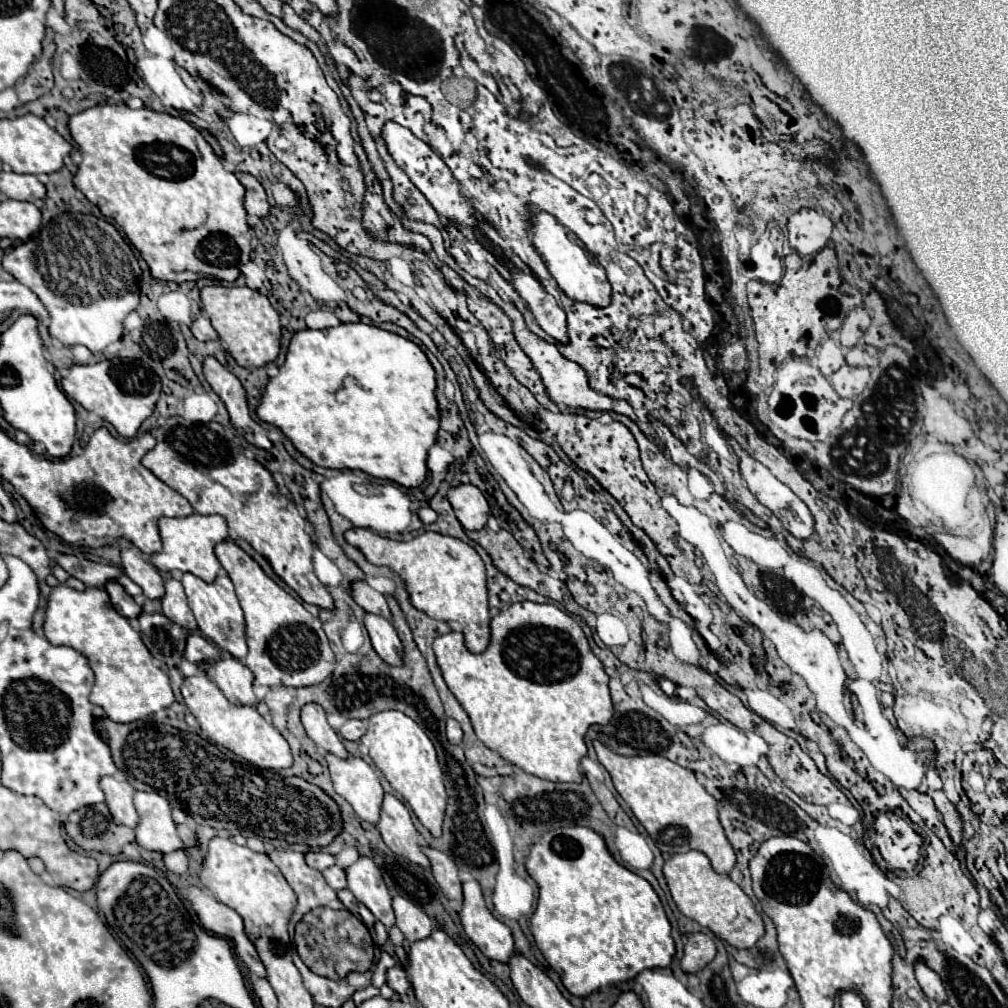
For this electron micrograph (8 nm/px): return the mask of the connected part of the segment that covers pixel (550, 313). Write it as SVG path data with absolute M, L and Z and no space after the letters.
M512 266L510 274L512 274L514 290L520 294L520 298L526 300L542 330L560 344L568 344L570 338L566 330L566 314L560 308L558 300L552 294L548 294L536 278L524 274L518 266Z

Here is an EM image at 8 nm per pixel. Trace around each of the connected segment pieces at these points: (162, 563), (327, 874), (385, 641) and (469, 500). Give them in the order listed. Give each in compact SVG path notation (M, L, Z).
M190 514L186 518L162 518L158 522L160 528L160 538L162 538L162 552L152 554L150 562L160 570L160 572L192 572L194 576L202 578L204 582L212 582L218 572L220 572L220 562L214 556L214 546L222 540L228 538L228 526L226 520L218 514L212 516L202 516L202 514Z
M332 866L332 868L324 870L322 874L324 874L324 878L326 878L328 886L330 886L330 888L334 888L336 892L346 888L346 870L344 870L344 868L340 868L340 866Z
M370 612L364 614L364 626L368 630L368 636L378 656L388 664L402 664L402 652L400 652L402 642L394 626L386 618L378 614L370 614Z
M472 484L454 486L448 490L448 500L466 530L482 530L486 526L490 506L478 488Z

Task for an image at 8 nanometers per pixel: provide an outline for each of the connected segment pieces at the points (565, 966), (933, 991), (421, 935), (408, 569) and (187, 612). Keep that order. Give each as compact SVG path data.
M584 826L550 830L530 848L526 872L540 890L538 906L530 922L530 932L538 950L572 996L586 998L608 984L628 982L642 970L666 968L672 962L676 954L672 926L666 918L658 894L642 876L614 862L604 844L604 838L594 830Z
M916 962L914 964L914 974L916 974L916 980L922 988L922 992L928 996L928 998L940 998L942 1002L946 1000L946 990L944 990L944 984L940 980L940 976L930 970L924 962Z
M394 896L394 914L396 914L396 926L402 930L404 938L412 944L418 940L424 940L432 934L432 920L410 900L402 896Z
M350 528L344 532L344 538L348 544L356 546L368 562L396 572L404 580L410 604L414 608L436 620L458 622L462 626L466 648L474 654L486 650L490 642L486 570L482 558L472 546L438 532L424 532L410 542L398 542L378 536L368 528Z
M170 578L166 582L166 594L162 598L162 610L164 614L178 626L186 628L186 630L196 630L196 620L194 620L194 614L188 606L188 600L186 600L186 594L184 594L184 588L178 580Z

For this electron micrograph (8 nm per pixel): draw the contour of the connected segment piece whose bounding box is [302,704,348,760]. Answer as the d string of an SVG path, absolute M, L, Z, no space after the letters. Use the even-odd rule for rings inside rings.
M306 704L302 708L302 724L306 728L306 734L308 738L318 746L322 748L324 752L330 752L338 758L348 758L348 752L346 748L342 746L336 730L328 724L326 720L326 712L320 704Z

